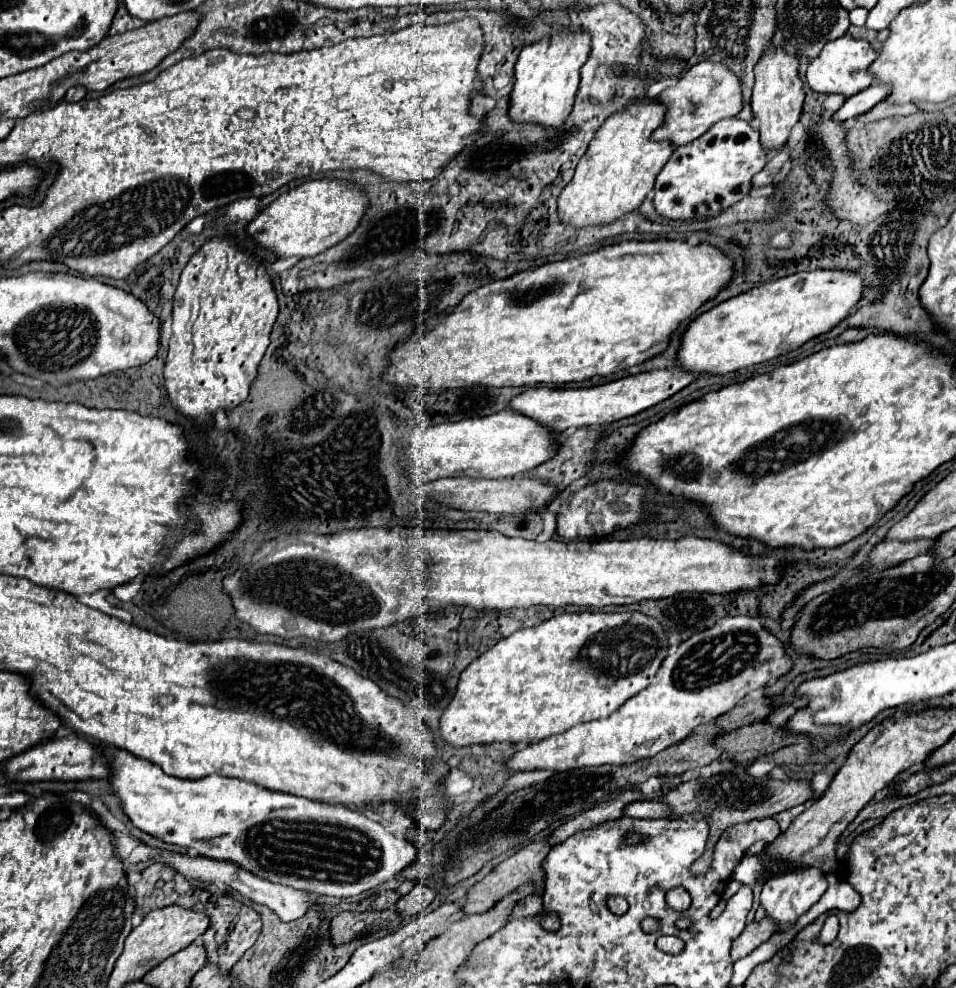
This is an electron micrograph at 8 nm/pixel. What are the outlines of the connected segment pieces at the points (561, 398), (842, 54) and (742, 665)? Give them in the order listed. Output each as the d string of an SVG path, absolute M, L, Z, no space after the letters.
M655 369L649 373L639 373L631 377L623 377L605 385L585 387L585 389L549 389L549 387L533 387L525 393L517 395L511 401L511 409L533 417L541 425L551 427L553 431L565 431L567 427L589 427L589 425L605 425L631 415L637 415L669 397L685 389L699 375L683 373L683 369Z
M839 37L835 41L829 41L825 49L811 61L807 67L807 83L813 91L819 93L843 93L847 97L867 89L873 83L873 75L869 73L869 65L875 61L877 53L873 47L863 41L863 39L853 39L853 37Z
M749 615L723 617L723 621L717 621L711 629L705 629L703 633L695 633L691 639L683 641L677 647L677 653L671 653L663 661L653 683L647 689L643 689L639 695L631 697L623 705L623 709L613 713L609 719L579 723L561 735L553 735L535 745L529 745L511 757L507 761L507 767L517 771L525 771L525 769L567 771L567 769L581 769L581 767L597 767L605 763L627 765L639 759L653 757L655 753L685 741L695 727L703 723L711 723L717 717L731 711L749 691L765 687L771 679L775 681L783 677L785 673L789 673L791 669L793 669L793 661L785 653L783 643L773 633L769 633L759 619Z

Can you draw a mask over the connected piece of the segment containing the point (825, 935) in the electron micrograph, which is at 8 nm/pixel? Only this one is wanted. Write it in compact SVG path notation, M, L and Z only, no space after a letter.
M835 915L828 916L821 930L821 941L831 943L839 931L839 921Z

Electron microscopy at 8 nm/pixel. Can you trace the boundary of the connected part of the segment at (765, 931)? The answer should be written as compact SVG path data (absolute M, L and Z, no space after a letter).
M769 917L761 919L761 921L753 921L745 927L745 931L739 935L739 939L733 941L731 947L731 959L737 961L741 957L747 957L755 947L759 947L761 943L765 943L773 933L775 933L777 925L775 921L771 921Z

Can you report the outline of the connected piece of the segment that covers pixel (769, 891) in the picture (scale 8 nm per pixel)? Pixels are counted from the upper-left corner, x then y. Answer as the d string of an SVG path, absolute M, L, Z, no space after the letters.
M805 867L787 875L777 875L767 879L761 891L761 905L767 909L767 915L777 921L779 931L785 931L791 925L795 925L797 917L803 915L811 905L815 905L825 891L827 891L825 873L819 867Z

